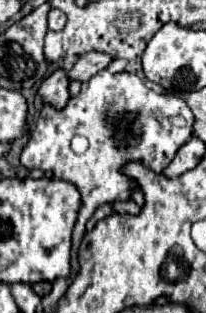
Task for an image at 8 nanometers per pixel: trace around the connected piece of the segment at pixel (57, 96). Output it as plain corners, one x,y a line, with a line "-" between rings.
63,70
53,72
41,86
39,86
39,96
43,100
43,104
55,106
55,110
63,110
63,106
69,100
69,80
67,74

